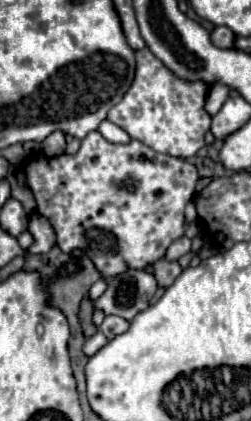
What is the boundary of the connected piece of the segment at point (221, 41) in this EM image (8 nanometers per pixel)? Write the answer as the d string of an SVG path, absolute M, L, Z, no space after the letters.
M218 26L212 30L212 42L220 48L232 48L234 46L234 32L226 26Z

